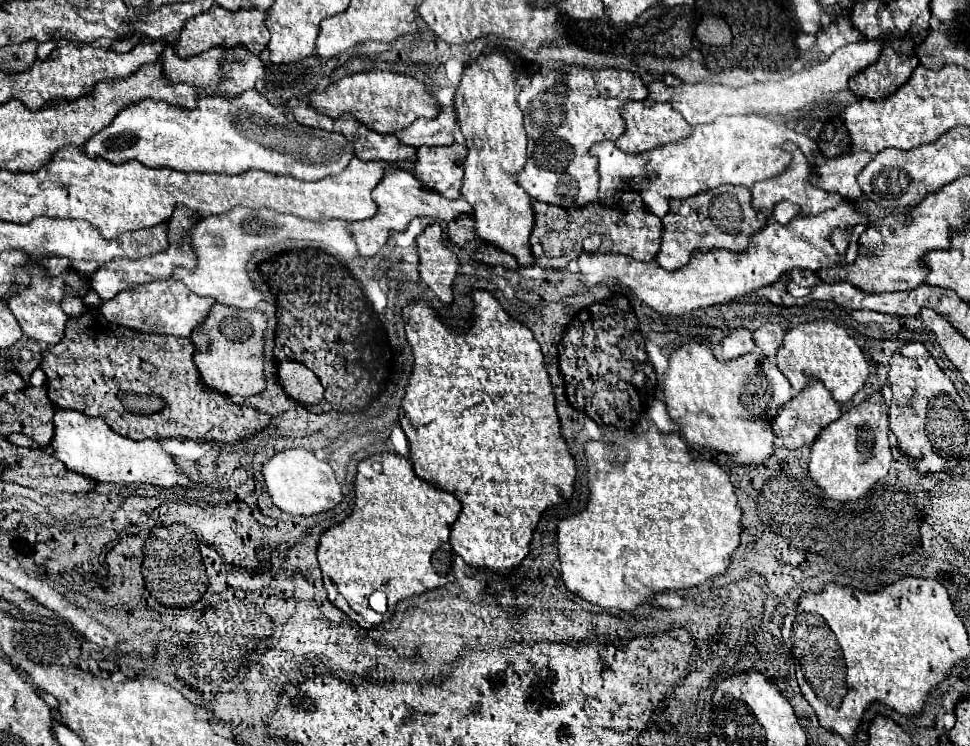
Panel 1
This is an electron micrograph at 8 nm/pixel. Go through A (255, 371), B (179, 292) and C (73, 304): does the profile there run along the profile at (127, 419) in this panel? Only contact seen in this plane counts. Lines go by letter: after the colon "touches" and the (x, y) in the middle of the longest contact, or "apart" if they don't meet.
A: touches (201, 378)
B: touches (138, 330)
C: touches (80, 315)

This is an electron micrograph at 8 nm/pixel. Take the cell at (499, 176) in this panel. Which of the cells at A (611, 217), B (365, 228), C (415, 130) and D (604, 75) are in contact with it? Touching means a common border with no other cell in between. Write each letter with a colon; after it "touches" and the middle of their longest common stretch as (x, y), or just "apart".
A: touches (533, 222)
B: touches (469, 203)
C: touches (455, 112)
D: touches (525, 148)

